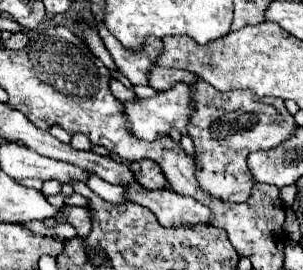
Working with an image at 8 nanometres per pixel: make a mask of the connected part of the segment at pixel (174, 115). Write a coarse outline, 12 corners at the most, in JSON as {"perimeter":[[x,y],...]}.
{"perimeter":[[185,83],[123,103],[127,129],[145,141],[187,133]]}

